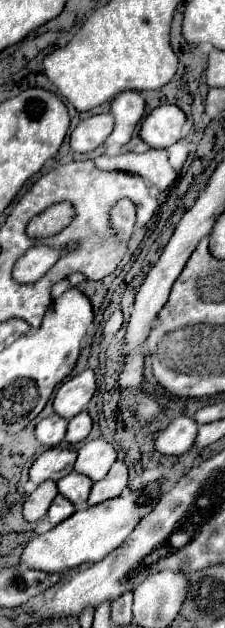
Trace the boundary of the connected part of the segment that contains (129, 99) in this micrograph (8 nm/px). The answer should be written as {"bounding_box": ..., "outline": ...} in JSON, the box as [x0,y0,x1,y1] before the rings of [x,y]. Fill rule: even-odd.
{"bounding_box":[104,90,144,146],"outline":[[[132,90],[118,94],[112,102],[112,116],[114,116],[114,130],[106,138],[104,146],[110,146],[114,142],[130,142],[136,124],[144,116],[142,96]]]}

